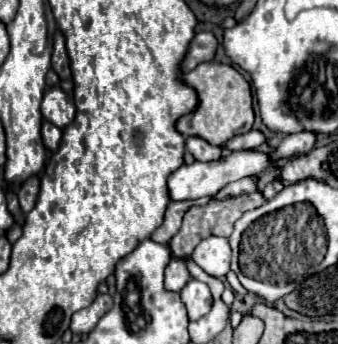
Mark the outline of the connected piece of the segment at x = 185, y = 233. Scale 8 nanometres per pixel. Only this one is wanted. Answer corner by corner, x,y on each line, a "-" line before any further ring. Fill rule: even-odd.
252,193
252,195
240,195
240,197
230,197
230,199
222,199
222,201
216,201
212,199
212,203
206,203
206,205
200,205
200,207
190,207
184,215
184,223
182,223
182,229
172,237
170,241
170,249
174,253
174,257
188,257
194,247
210,237
210,235
220,235
220,237
230,237
232,233
232,225
240,219
242,213
246,213
248,209
256,209
262,205
262,195
260,193

